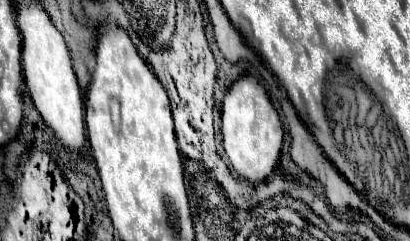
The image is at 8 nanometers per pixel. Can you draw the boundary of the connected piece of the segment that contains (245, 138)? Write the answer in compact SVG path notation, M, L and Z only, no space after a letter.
M253 76L237 80L223 98L221 142L235 172L247 182L257 184L273 174L283 144L283 126L267 92Z

